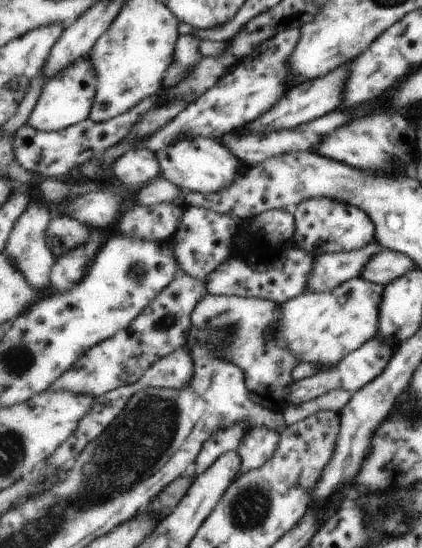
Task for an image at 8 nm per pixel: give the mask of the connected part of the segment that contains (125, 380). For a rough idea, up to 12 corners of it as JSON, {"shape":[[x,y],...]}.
{"shape":[[175,280],[48,391],[96,399],[184,347],[201,281]]}

